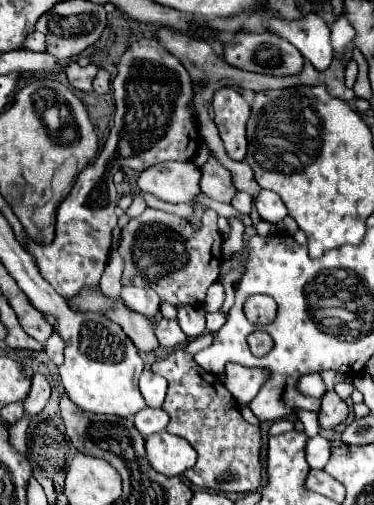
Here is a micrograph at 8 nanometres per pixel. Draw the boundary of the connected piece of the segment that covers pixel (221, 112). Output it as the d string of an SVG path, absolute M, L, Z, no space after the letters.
M221 88L213 96L213 112L227 156L233 160L243 160L247 150L245 124L251 112L249 104L233 88Z

